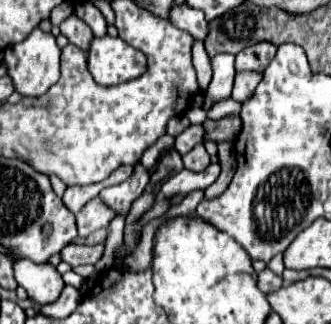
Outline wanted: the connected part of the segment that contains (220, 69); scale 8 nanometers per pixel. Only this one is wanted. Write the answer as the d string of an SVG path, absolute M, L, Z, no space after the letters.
M228 53L216 55L216 59L212 59L212 81L208 93L204 95L206 97L204 109L208 111L212 103L230 97L232 83L234 83L234 55Z

